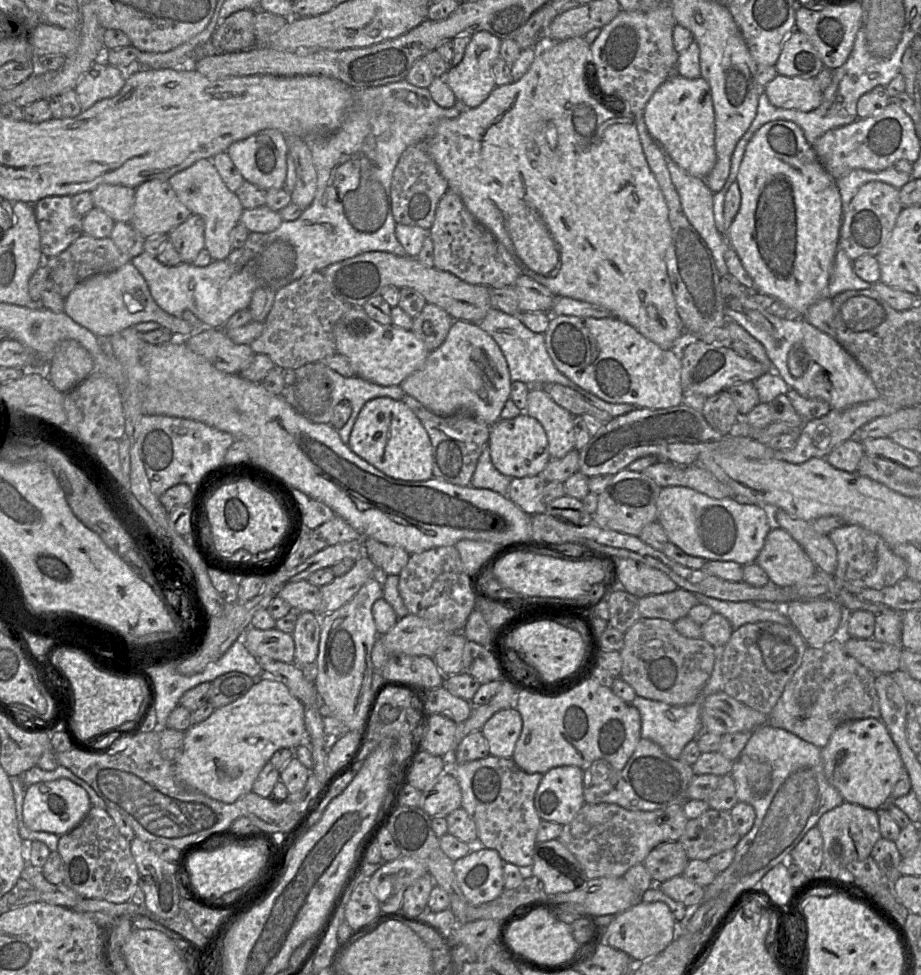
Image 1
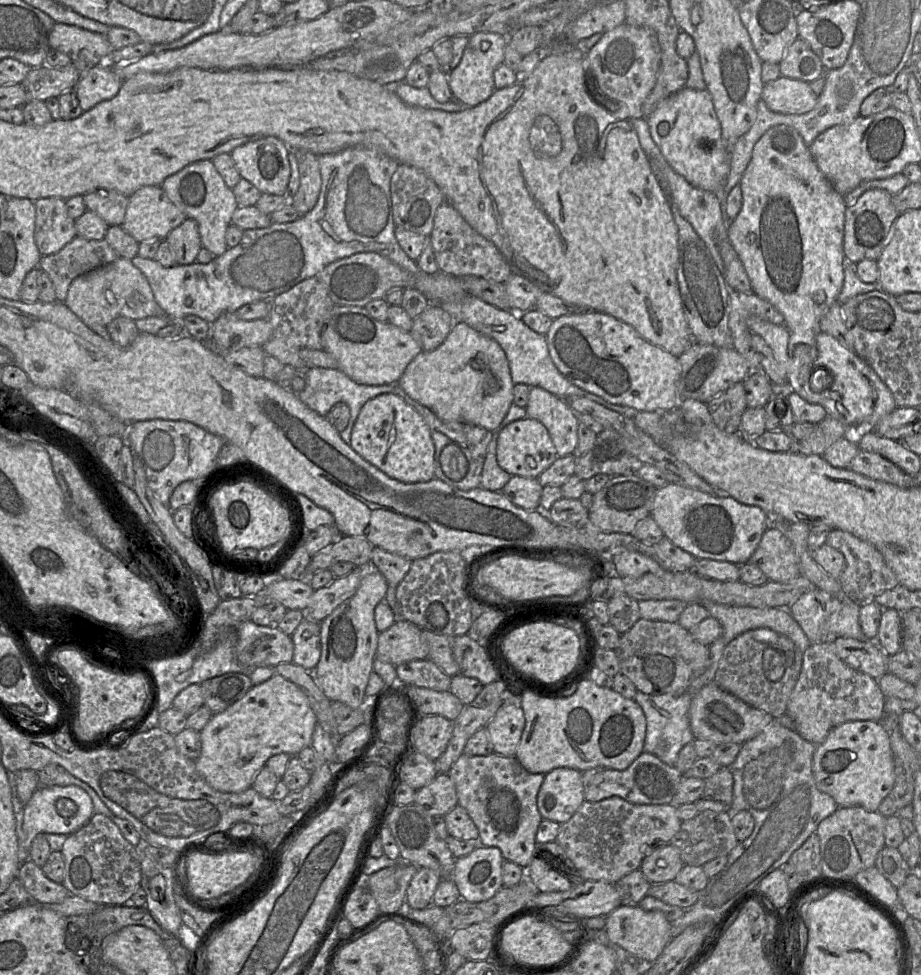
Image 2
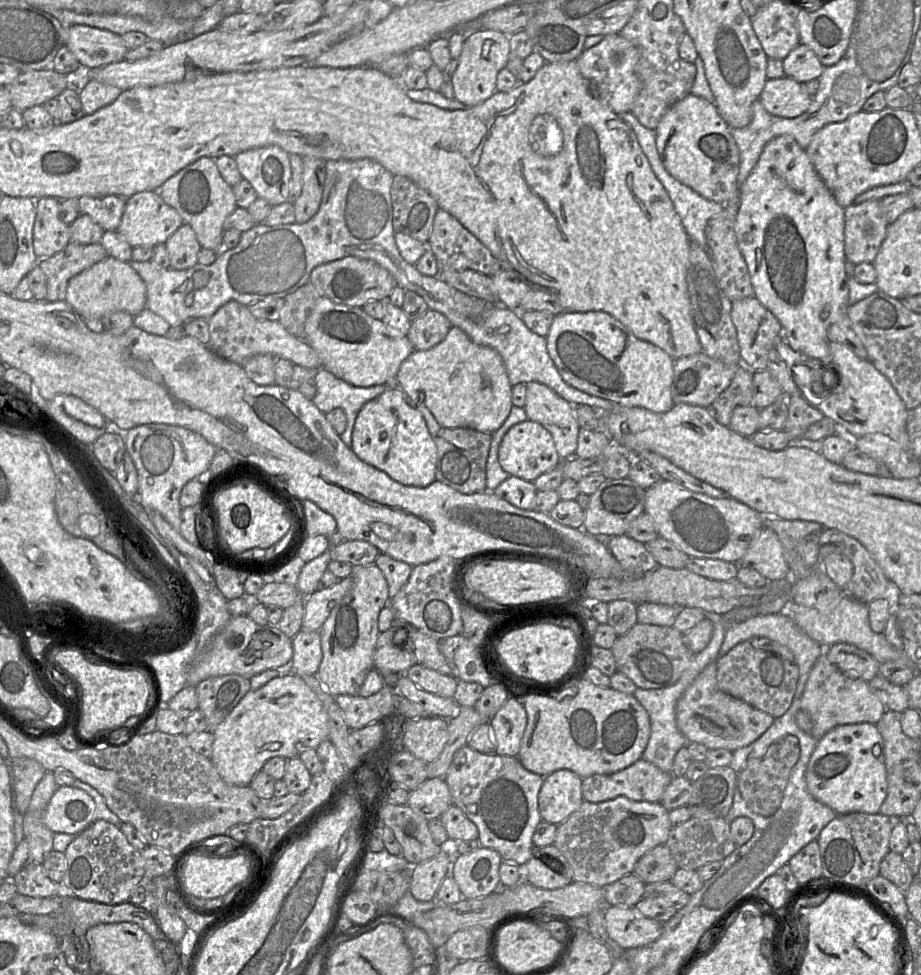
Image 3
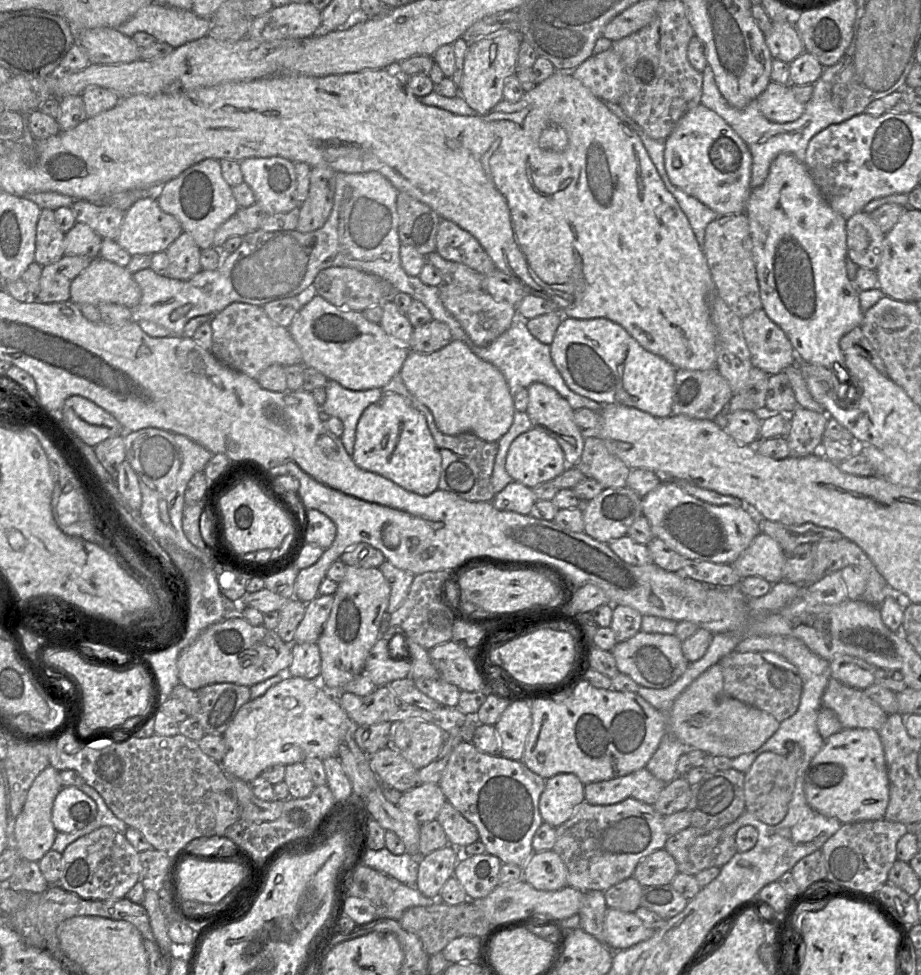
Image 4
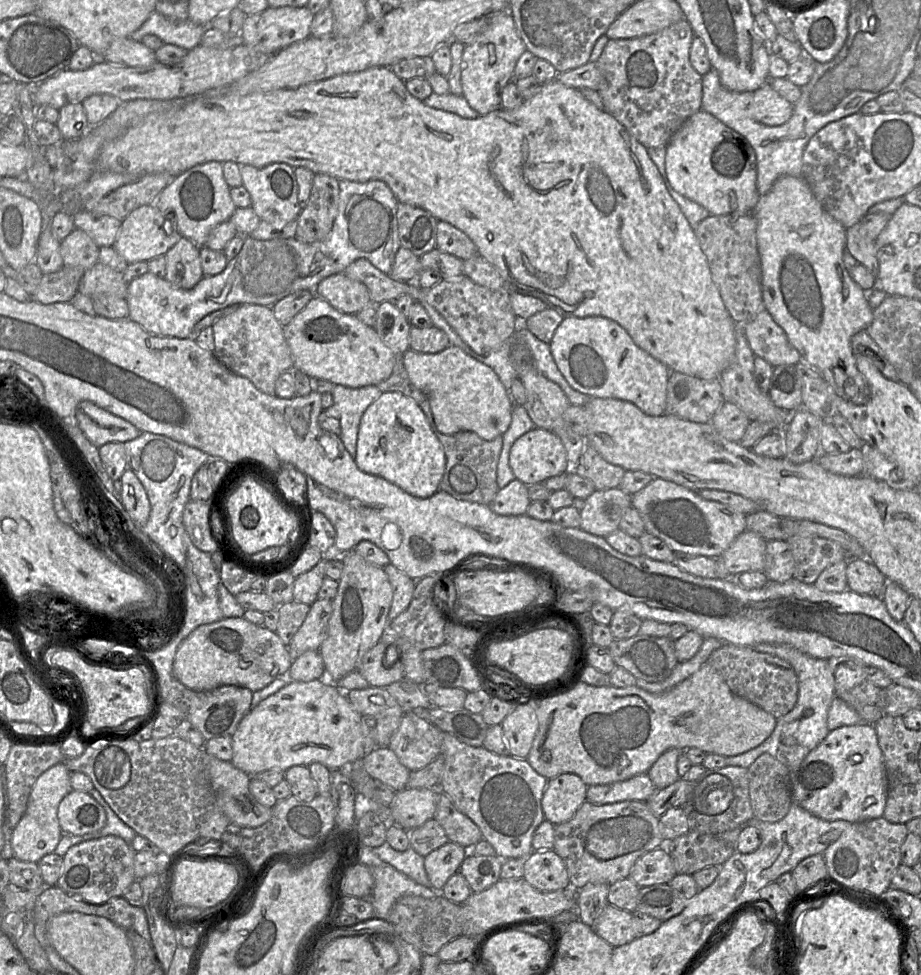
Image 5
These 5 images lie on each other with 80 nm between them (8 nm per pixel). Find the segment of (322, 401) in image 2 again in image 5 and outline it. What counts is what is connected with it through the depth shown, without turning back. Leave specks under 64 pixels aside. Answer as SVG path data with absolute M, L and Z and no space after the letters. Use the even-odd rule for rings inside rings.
M335 385L331 394L333 404L323 411L327 416L339 421L341 427L339 437L348 453L354 459L362 415L380 397L382 392L376 385L361 388Z

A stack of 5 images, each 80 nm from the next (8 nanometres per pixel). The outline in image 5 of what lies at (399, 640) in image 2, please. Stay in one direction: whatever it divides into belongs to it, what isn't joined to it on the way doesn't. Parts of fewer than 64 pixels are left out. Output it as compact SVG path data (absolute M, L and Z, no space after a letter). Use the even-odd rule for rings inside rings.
M378 643L362 657L357 671L366 679L371 687L386 688L390 684L404 679L404 667L397 661L390 668L382 664L387 645Z

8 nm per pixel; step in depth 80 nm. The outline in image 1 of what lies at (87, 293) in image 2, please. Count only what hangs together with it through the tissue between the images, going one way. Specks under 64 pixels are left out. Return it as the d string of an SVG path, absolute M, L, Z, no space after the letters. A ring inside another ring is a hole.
M131 261L113 272L97 274L77 284L65 299L64 312L97 337L110 337L138 323L150 321L167 328L174 334L174 339L184 342L196 332L191 324L168 314L157 305L144 277Z

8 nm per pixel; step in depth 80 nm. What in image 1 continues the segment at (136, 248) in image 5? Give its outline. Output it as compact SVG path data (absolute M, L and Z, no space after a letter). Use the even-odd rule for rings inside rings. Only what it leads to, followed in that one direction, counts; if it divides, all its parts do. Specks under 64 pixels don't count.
M149 180L135 189L130 224L145 238L169 234L192 213L177 198L166 180Z

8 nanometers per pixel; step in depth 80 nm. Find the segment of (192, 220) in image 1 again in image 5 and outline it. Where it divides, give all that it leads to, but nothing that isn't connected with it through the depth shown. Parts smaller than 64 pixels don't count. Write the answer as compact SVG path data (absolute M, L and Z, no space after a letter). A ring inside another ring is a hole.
M181 237L165 254L166 279L173 287L192 289L203 277L199 248Z

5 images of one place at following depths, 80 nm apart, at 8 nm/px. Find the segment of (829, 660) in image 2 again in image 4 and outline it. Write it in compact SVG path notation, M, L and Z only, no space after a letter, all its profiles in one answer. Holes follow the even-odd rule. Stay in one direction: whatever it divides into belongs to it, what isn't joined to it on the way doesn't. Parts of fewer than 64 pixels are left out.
M831 677L822 696L822 707L833 710L842 728L872 728L877 732L887 714L863 690Z

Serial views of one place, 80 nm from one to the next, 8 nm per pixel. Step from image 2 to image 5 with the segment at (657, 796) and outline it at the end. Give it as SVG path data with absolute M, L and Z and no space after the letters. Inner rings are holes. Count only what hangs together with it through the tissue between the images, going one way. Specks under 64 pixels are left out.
M643 773L623 781L588 786L586 801L597 805L630 800L647 802L656 791L648 774Z

